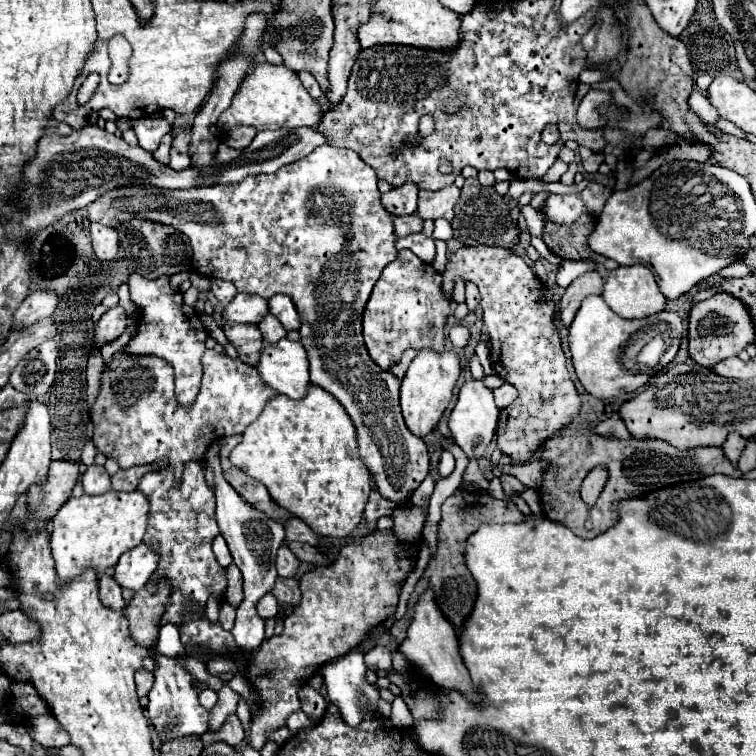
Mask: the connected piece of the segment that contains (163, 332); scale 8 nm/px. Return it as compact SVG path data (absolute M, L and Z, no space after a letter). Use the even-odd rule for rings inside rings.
M132 273L128 279L130 285L130 297L136 303L136 307L142 311L142 317L138 321L138 333L130 343L122 349L124 353L140 353L140 355L156 355L164 361L172 363L174 375L176 375L176 399L180 405L188 407L200 393L200 379L202 379L202 365L200 357L206 351L204 341L208 339L206 329L202 323L192 323L190 313L184 307L182 293L174 291L170 285L170 277L158 277L158 279L146 279L138 273Z

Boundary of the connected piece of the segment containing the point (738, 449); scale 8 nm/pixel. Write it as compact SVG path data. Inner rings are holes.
M730 433L728 439L726 439L724 445L722 445L722 451L724 451L724 455L726 455L732 463L738 463L738 457L740 457L740 453L742 453L742 449L744 449L746 443L748 443L748 441L742 439L738 433Z

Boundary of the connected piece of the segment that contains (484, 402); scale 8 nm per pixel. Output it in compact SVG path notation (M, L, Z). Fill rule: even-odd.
M470 379L460 387L456 407L452 409L452 413L448 417L448 429L450 429L456 445L468 455L470 463L476 463L476 457L482 457L488 443L492 441L492 437L496 433L496 425L498 425L498 413L500 413L500 409L494 403L492 391L486 389L482 385L482 381Z

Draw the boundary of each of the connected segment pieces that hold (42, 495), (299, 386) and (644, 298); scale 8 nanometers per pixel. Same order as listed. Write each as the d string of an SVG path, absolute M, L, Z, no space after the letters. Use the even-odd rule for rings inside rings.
M52 461L46 481L28 489L30 513L26 527L30 531L36 531L48 523L60 505L72 495L72 487L78 477L78 465L78 461Z
M280 339L276 345L262 347L256 369L268 387L290 399L304 397L310 385L306 351L300 343L290 339Z
M630 265L610 271L604 281L602 299L624 319L646 317L666 307L666 299L646 265Z

